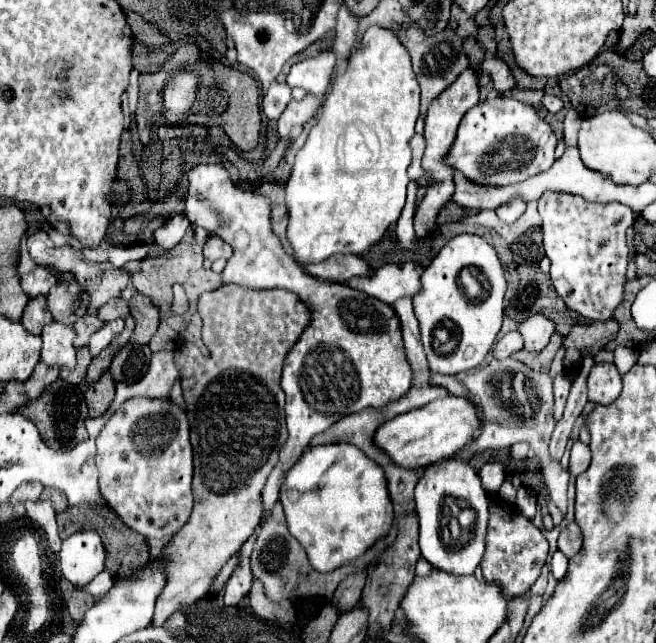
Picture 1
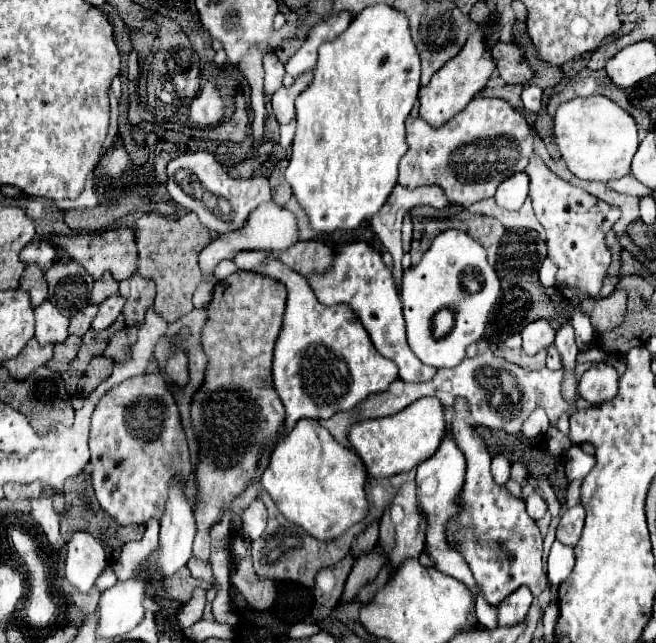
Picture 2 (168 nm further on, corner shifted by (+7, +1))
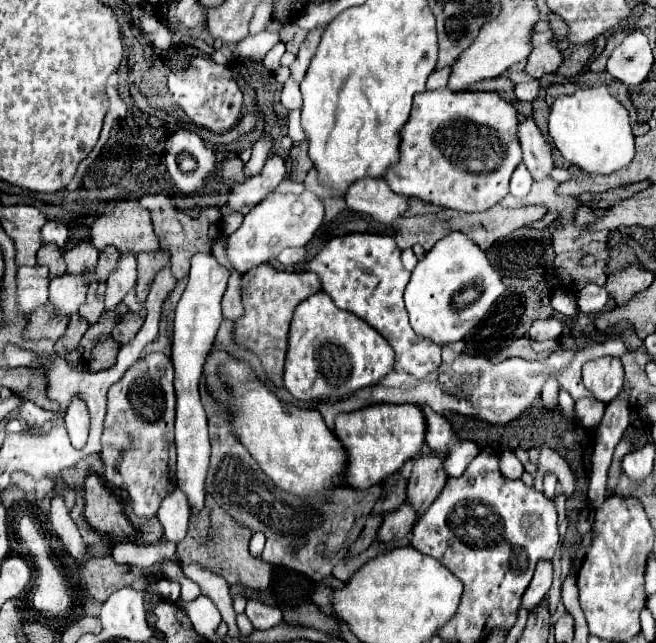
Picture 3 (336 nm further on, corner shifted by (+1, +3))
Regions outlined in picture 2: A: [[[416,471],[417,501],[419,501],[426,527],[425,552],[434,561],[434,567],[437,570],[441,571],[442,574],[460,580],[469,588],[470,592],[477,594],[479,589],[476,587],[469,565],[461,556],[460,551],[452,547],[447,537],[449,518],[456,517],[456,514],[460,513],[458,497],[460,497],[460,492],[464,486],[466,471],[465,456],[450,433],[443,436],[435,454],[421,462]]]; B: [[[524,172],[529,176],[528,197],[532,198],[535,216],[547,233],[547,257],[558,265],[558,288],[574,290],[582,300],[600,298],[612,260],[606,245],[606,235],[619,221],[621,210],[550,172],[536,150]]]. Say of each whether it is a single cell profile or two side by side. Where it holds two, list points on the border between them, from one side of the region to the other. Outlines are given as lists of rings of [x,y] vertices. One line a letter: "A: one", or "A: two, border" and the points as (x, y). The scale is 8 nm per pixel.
A: one
B: one

